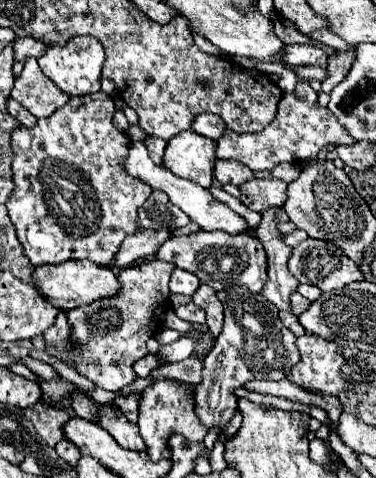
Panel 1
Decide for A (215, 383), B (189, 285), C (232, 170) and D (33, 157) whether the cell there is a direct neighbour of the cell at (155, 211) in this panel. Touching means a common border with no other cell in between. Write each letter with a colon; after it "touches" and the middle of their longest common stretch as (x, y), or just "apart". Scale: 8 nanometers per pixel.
A: apart
B: apart
C: apart
D: touches (140, 208)

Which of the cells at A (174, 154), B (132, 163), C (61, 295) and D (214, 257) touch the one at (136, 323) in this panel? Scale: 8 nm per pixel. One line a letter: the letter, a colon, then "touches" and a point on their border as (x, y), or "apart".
A: apart
B: apart
C: touches (99, 298)
D: touches (166, 261)

